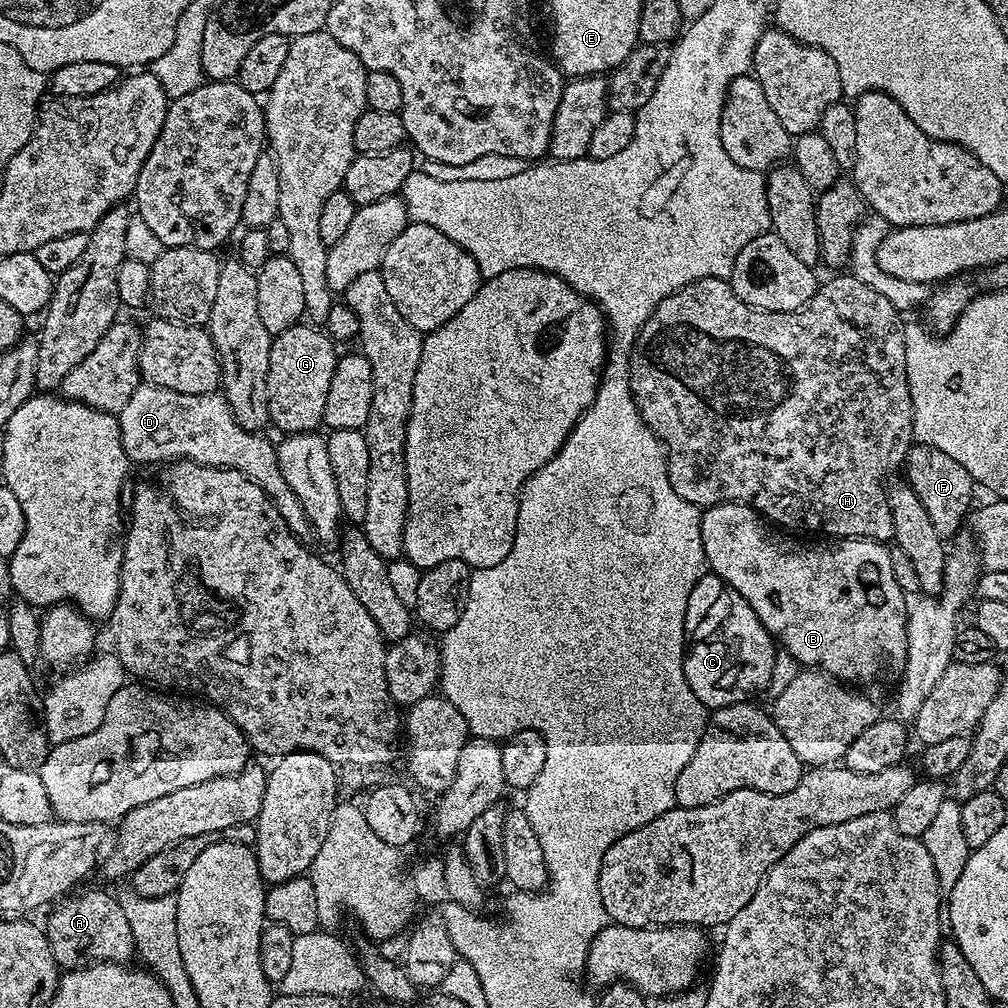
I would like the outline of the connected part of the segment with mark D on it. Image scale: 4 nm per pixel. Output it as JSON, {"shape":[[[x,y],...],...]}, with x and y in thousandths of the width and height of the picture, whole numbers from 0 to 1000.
{"shape":[[[140,383],[129,391],[125,403],[121,403],[117,410],[117,416],[119,438],[128,457],[158,461],[160,458],[191,456],[209,464],[230,464],[239,468],[267,490],[287,487],[277,468],[271,438],[244,428],[232,415],[221,392],[214,389],[177,391],[164,385]]]}

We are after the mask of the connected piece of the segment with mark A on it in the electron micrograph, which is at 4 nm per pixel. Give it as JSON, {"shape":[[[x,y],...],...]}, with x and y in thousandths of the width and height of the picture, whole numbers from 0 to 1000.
{"shape":[[[83,885],[80,889],[75,888],[64,888],[51,902],[53,905],[48,909],[48,917],[43,918],[50,946],[54,946],[57,961],[74,962],[80,959],[79,948],[92,948],[90,951],[95,954],[126,957],[127,951],[134,949],[136,943],[133,927],[129,923],[129,915],[125,915],[120,894],[115,894],[103,885]]]}

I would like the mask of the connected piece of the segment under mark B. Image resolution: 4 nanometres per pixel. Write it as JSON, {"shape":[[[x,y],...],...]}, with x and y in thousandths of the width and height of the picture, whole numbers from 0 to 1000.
{"shape":[[[710,500],[706,504],[697,505],[694,514],[694,533],[696,534],[701,563],[713,571],[719,579],[723,579],[746,602],[758,624],[773,636],[777,646],[784,648],[794,661],[801,661],[806,665],[816,665],[825,673],[871,670],[877,663],[877,659],[873,655],[880,653],[881,642],[886,639],[889,645],[896,644],[899,637],[897,619],[901,616],[901,603],[899,598],[897,599],[899,589],[891,581],[891,577],[885,568],[885,554],[882,545],[880,543],[877,545],[875,541],[868,540],[868,535],[865,534],[837,534],[832,537],[833,544],[793,544],[790,540],[777,540],[772,533],[766,532],[765,526],[767,527],[761,519],[751,515],[746,504],[739,500]]]}

